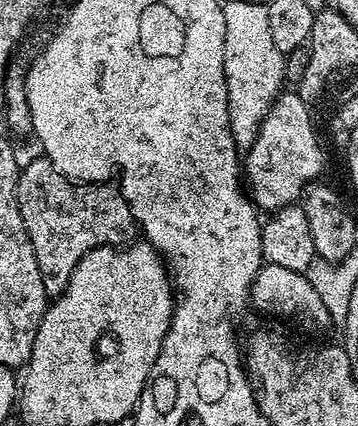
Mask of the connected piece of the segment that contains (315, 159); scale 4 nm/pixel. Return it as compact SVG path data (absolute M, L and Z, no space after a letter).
M280 92L262 119L253 145L244 154L243 177L247 182L248 196L258 210L272 211L282 209L284 205L300 202L305 190L320 178L317 176L325 165L325 153L321 150L321 141L317 138L317 129L313 126L313 117L309 114L309 109L310 106L301 98L300 92Z

